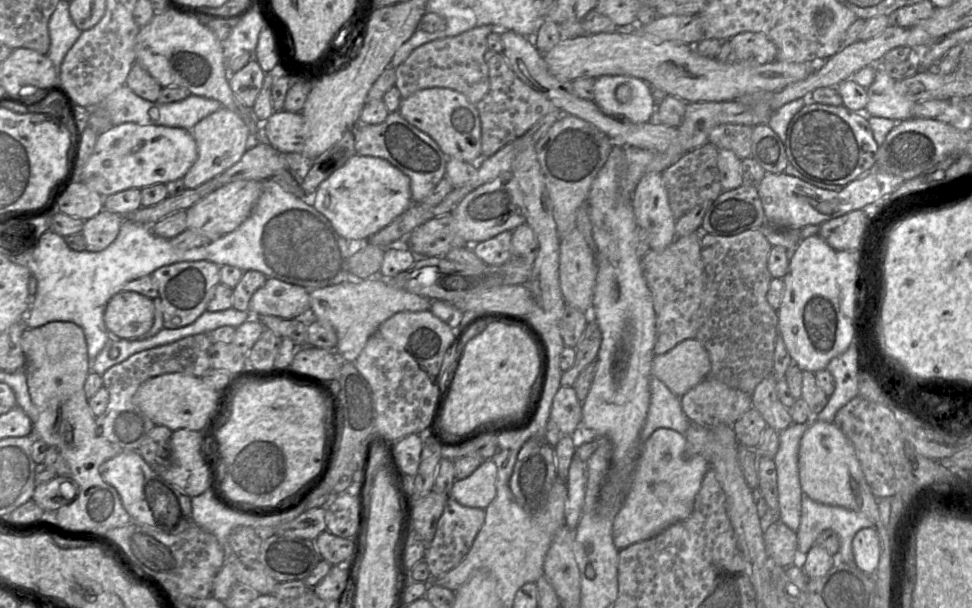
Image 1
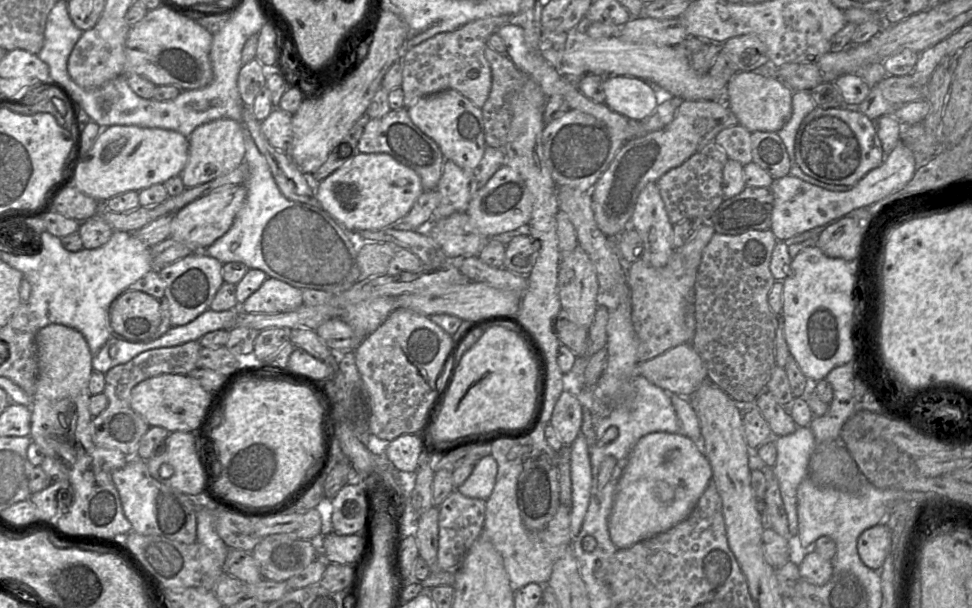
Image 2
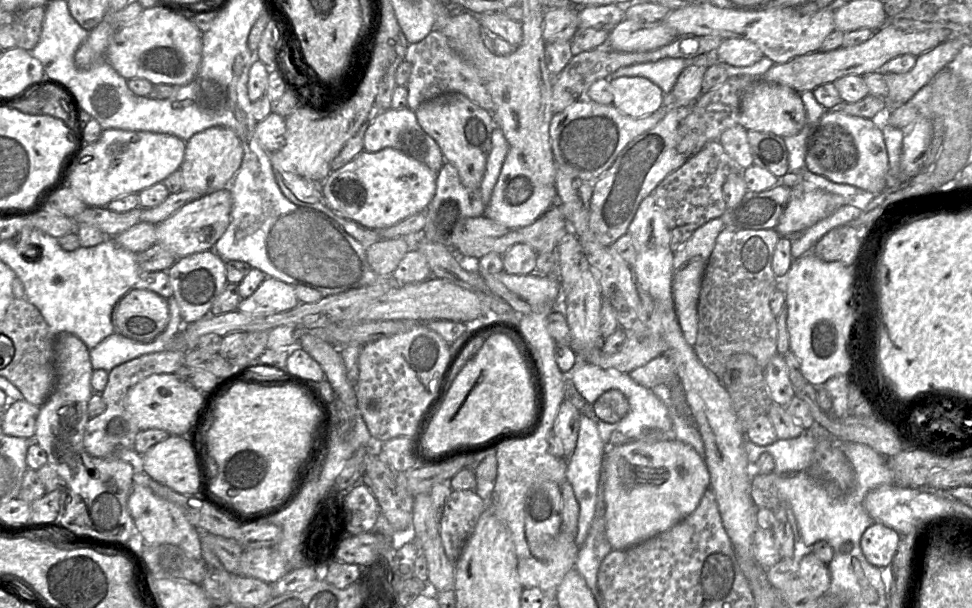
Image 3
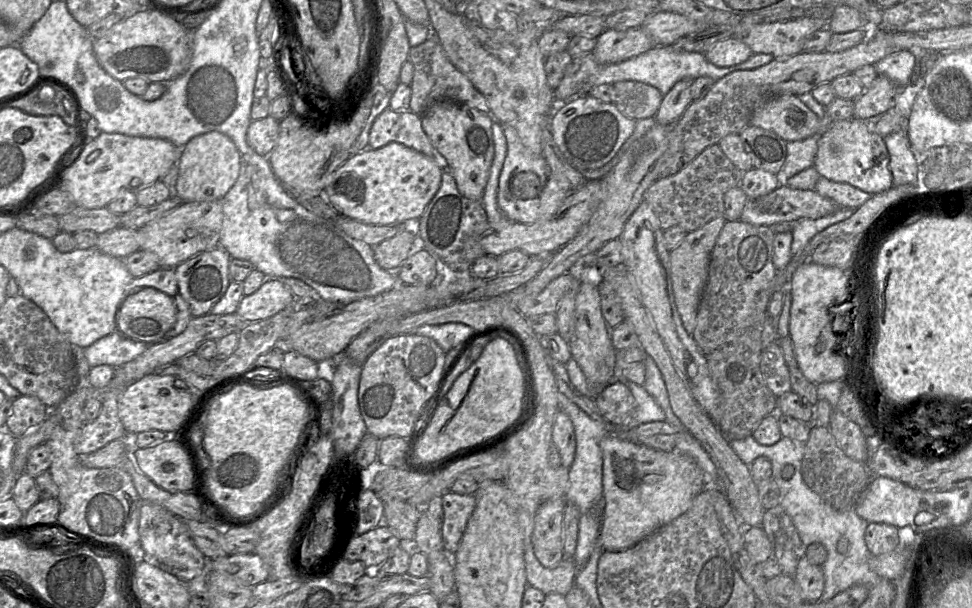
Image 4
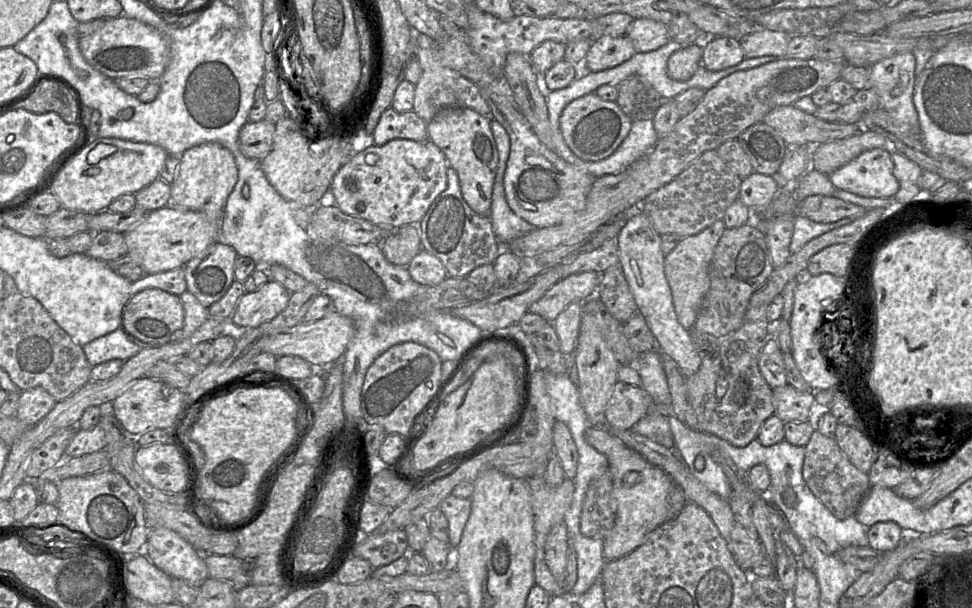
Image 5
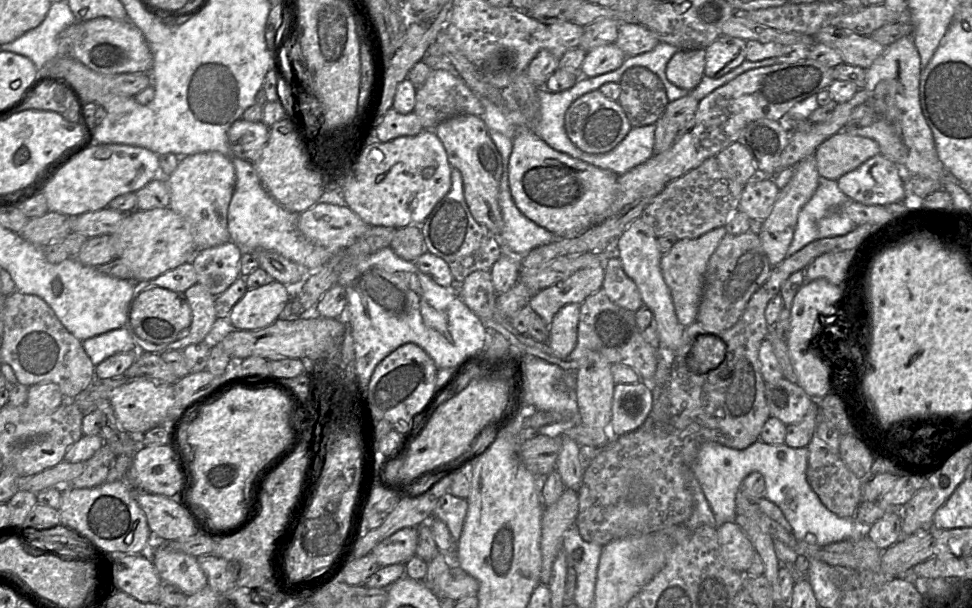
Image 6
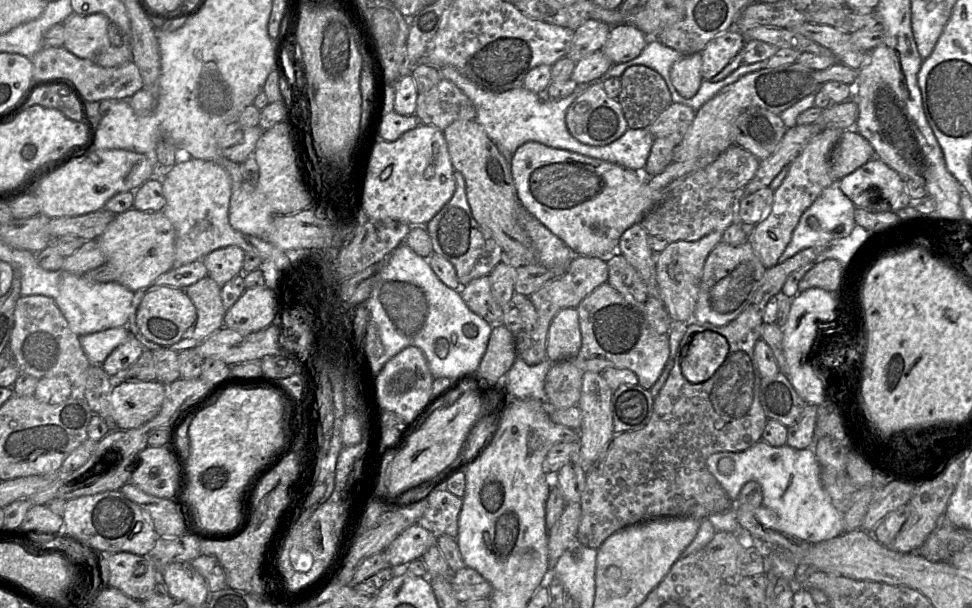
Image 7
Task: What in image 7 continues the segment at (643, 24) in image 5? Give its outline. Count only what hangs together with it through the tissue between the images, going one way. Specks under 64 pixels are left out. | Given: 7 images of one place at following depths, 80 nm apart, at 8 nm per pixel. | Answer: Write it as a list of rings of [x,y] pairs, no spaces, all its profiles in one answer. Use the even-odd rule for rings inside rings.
[[[630,24],[612,26],[602,52],[614,64],[628,62],[645,48],[649,38],[638,28]]]

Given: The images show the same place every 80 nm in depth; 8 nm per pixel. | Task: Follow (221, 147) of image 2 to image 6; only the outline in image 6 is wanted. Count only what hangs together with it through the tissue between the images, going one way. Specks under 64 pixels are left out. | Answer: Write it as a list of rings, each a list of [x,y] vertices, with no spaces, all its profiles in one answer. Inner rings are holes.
[[[217,151],[187,155],[165,179],[170,192],[169,207],[189,224],[196,252],[231,240],[227,216],[236,185],[236,171],[228,157]]]

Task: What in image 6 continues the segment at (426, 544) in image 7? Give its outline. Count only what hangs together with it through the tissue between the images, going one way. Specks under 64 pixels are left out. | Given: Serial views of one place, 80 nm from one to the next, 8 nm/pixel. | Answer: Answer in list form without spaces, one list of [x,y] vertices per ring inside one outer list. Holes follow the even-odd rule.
[[[407,527],[381,541],[370,553],[376,557],[380,567],[406,563],[411,557],[416,555],[417,544],[417,527]]]

